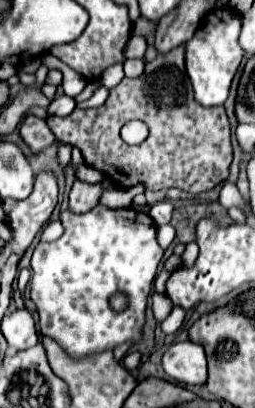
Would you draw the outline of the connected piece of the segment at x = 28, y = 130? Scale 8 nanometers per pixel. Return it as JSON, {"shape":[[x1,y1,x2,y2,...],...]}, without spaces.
{"shape":[[26,116,24,122,22,122,22,128,20,128,20,134,24,138,24,142,30,146,32,152,40,152,52,144,62,144,54,138,54,134,50,132,50,128,46,126,44,120,36,118,36,116]]}

